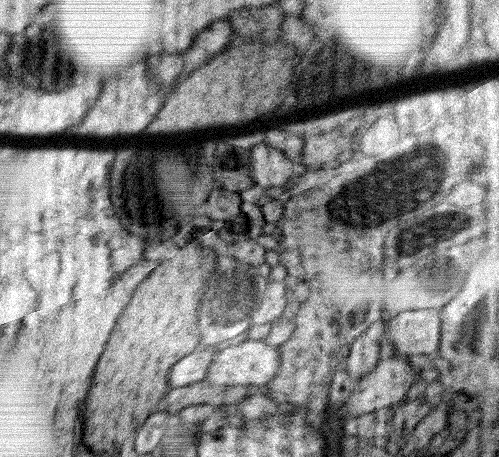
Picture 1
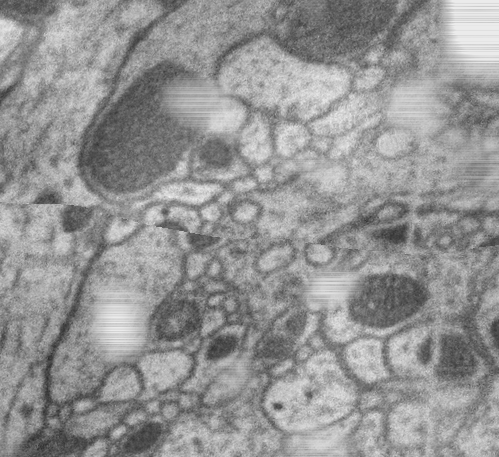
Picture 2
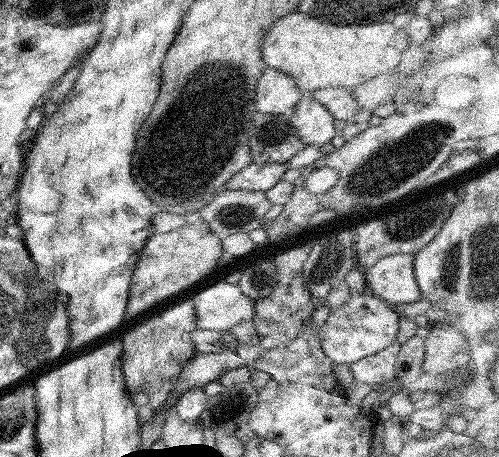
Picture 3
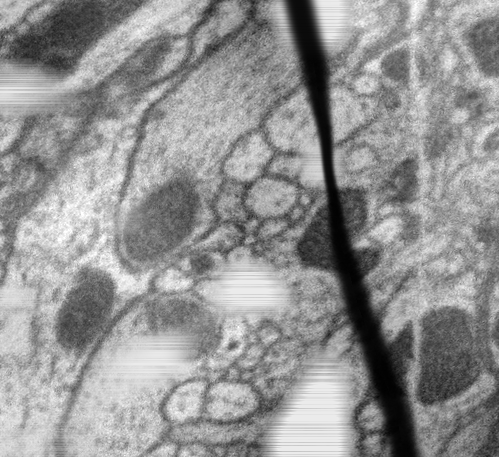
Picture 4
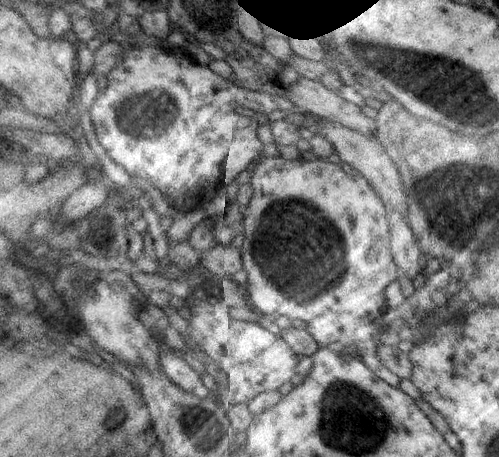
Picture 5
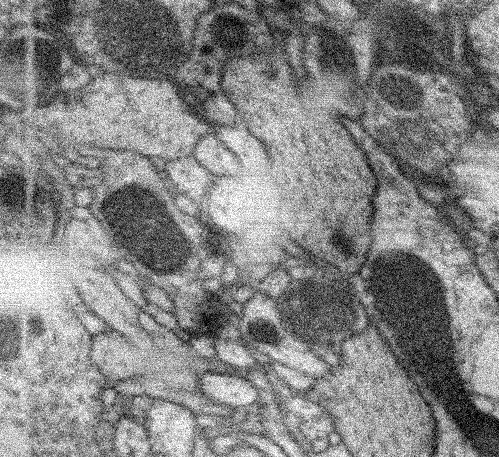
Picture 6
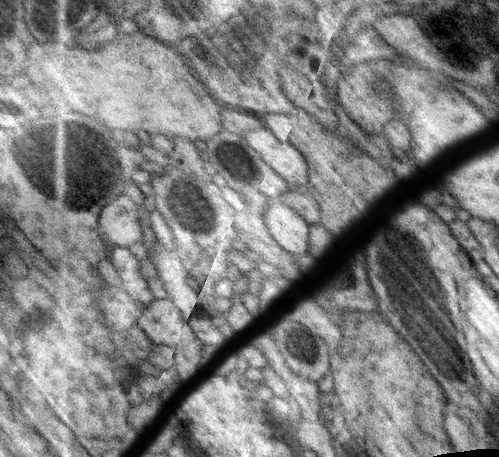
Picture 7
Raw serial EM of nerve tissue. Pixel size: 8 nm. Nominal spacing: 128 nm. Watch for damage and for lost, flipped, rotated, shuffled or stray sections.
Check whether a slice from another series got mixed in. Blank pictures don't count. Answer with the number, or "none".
5

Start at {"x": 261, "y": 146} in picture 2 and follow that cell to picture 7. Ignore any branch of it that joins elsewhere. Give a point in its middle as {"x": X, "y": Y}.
{"x": 288, "y": 230}

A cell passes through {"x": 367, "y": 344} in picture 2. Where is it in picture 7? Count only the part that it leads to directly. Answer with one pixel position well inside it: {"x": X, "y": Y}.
{"x": 159, "y": 321}

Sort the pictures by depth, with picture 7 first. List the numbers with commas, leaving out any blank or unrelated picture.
7, 6, 4, 1, 3, 2

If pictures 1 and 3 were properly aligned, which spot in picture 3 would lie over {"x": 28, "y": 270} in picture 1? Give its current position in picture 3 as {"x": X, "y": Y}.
{"x": 58, "y": 249}

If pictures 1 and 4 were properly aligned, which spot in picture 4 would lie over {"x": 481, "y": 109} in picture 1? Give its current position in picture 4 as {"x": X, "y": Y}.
{"x": 415, "y": 155}

